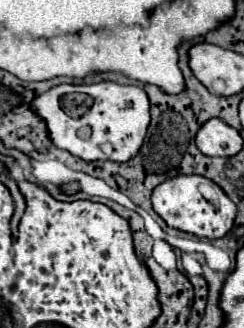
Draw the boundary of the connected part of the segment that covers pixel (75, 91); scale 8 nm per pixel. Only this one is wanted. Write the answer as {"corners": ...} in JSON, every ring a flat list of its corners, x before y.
{"corners":[[98,82,92,86,74,86,74,84,60,84,44,92,34,100,34,110,46,120,48,132,52,142,58,148,68,150,70,154,82,160,114,160,114,162,128,162,134,158,144,142,148,124,150,124,150,102,148,94,138,86,120,86,116,82]]}

